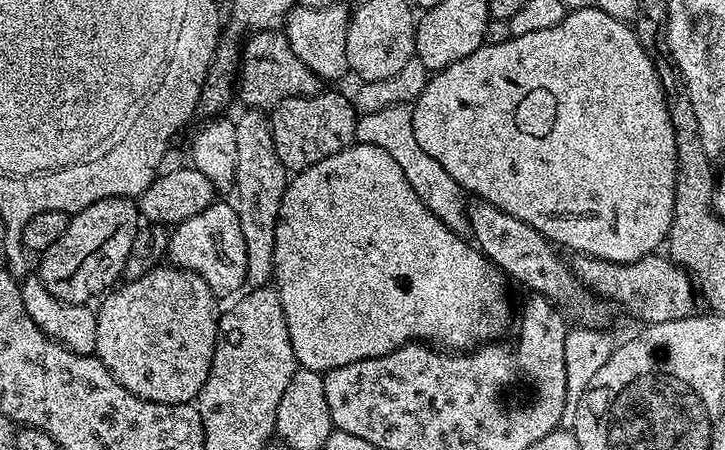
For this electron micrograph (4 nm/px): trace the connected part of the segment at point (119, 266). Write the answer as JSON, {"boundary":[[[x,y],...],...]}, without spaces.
{"boundary":[[[127,196],[106,198],[86,206],[69,219],[62,238],[39,257],[38,279],[54,298],[67,304],[87,305],[92,302],[88,300],[95,301],[124,276],[126,258],[130,258],[130,246],[140,219],[137,201]]]}

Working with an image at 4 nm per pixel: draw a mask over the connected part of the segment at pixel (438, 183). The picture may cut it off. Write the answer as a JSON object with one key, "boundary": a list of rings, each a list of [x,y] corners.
{"boundary":[[[394,105],[361,115],[356,122],[355,141],[359,144],[373,145],[390,154],[398,162],[399,168],[420,200],[456,236],[464,238],[471,233],[468,202],[460,198],[462,189],[457,181],[447,174],[442,164],[430,157],[419,145],[418,138],[414,135],[412,111],[407,105]]]}

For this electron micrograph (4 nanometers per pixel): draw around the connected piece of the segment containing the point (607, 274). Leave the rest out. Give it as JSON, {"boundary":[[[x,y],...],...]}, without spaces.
{"boundary":[[[583,254],[577,255],[575,259],[573,264],[571,261],[571,271],[575,279],[577,276],[592,291],[589,293],[613,305],[621,304],[630,315],[644,320],[640,322],[645,325],[686,318],[697,311],[698,296],[693,289],[692,280],[688,273],[673,264],[667,255],[644,256],[629,264],[615,264],[609,260],[597,260],[595,256]]]}

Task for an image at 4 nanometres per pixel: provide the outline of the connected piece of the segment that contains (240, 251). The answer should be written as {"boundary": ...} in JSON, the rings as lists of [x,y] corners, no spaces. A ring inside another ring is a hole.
{"boundary":[[[205,203],[202,211],[180,221],[171,229],[167,259],[175,267],[198,274],[211,286],[217,297],[224,298],[227,292],[234,291],[242,284],[246,274],[246,242],[242,238],[240,215],[235,207],[231,203],[216,203]]]}

